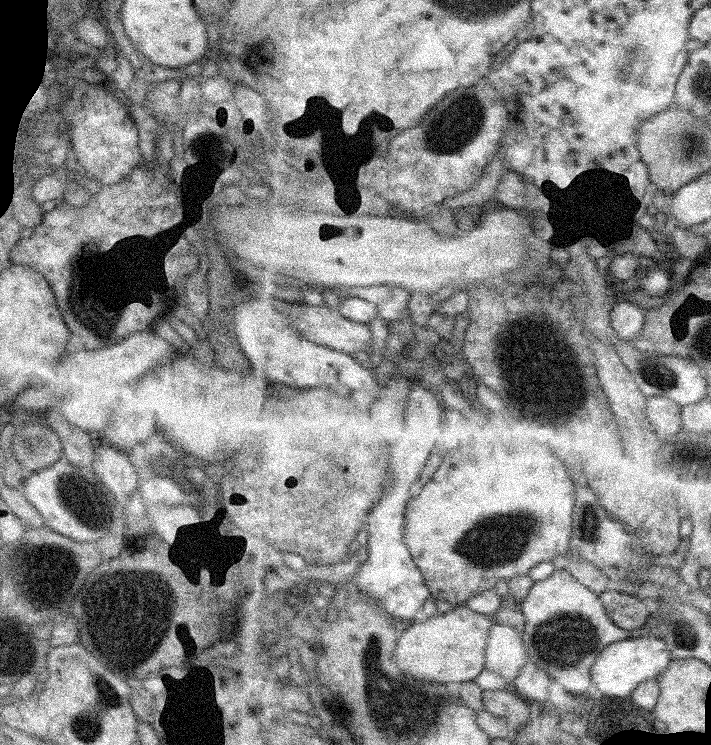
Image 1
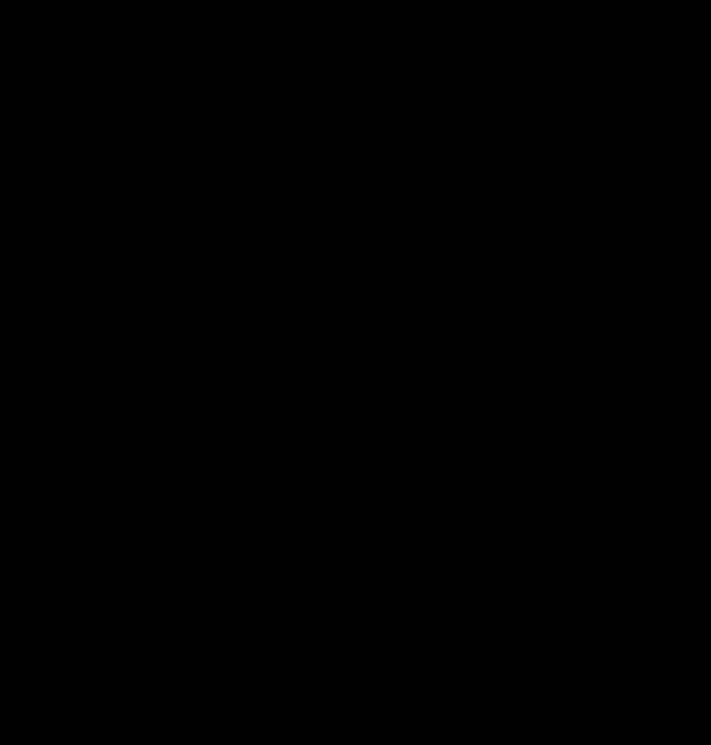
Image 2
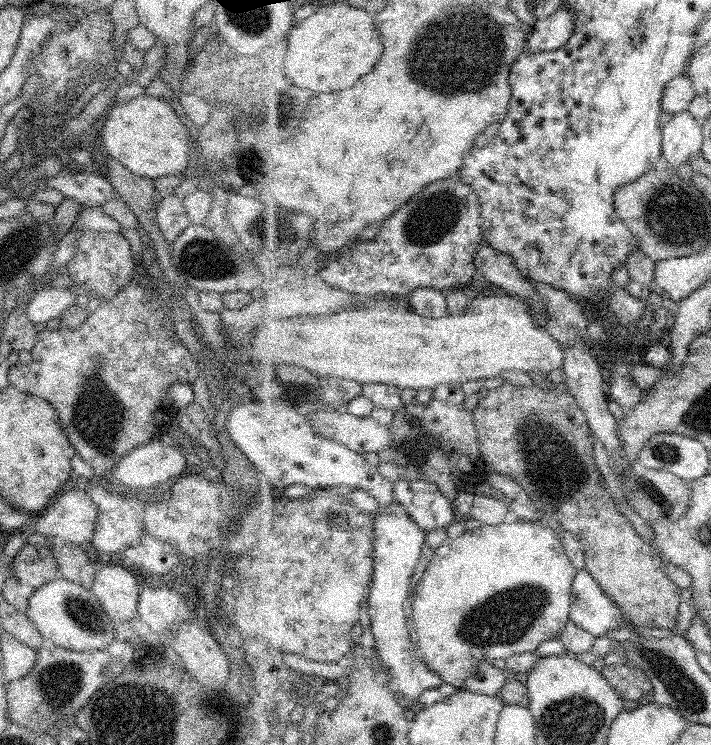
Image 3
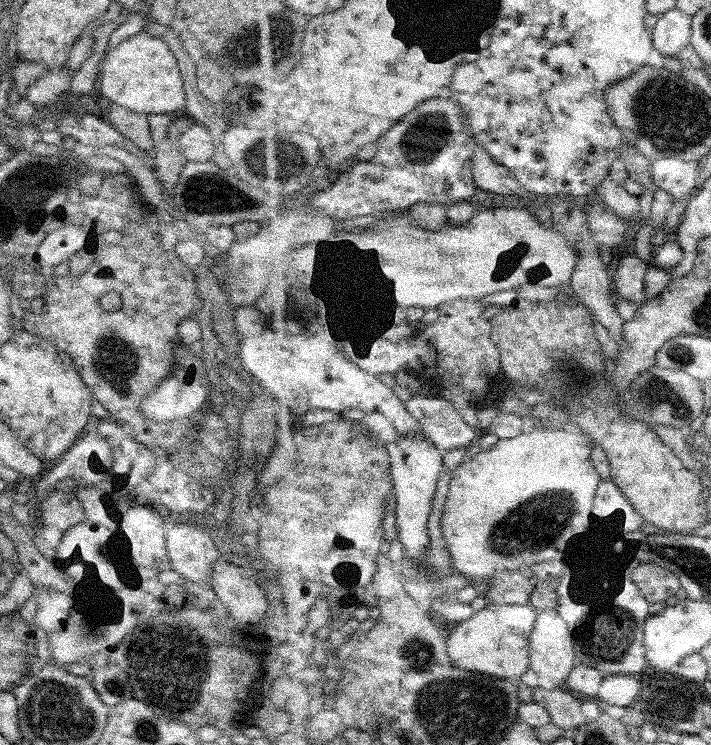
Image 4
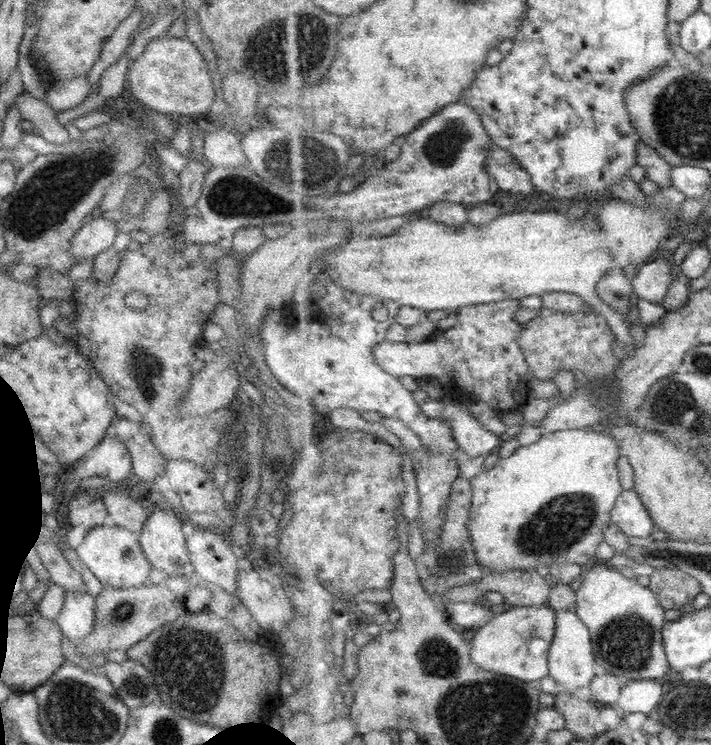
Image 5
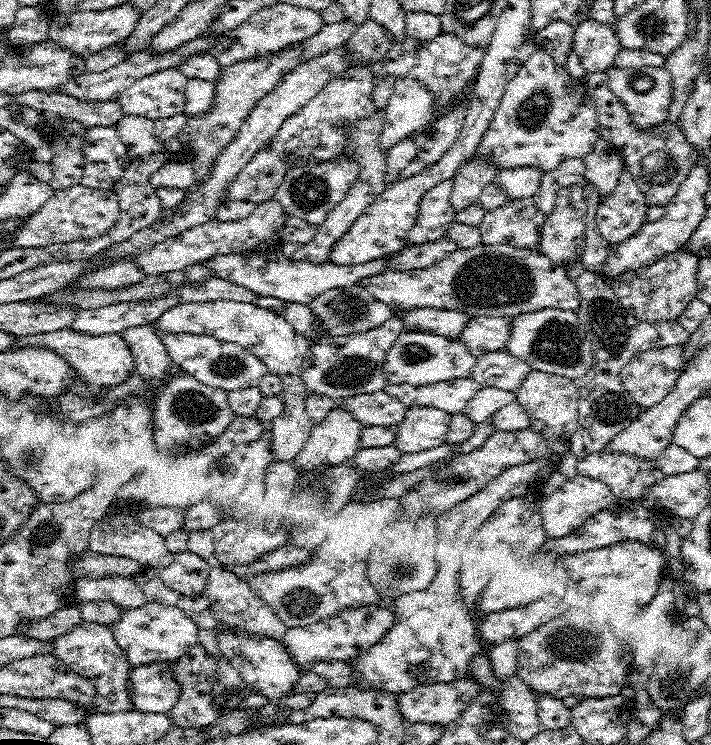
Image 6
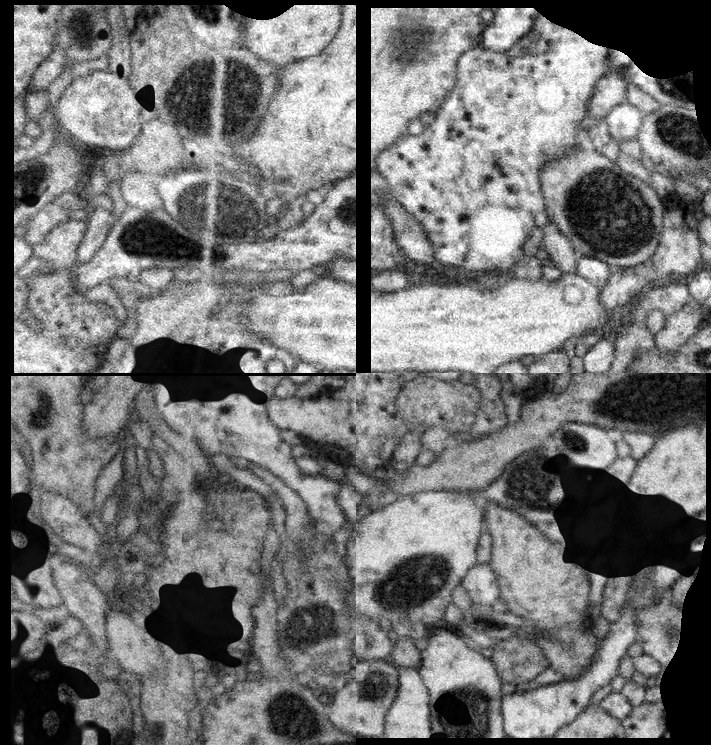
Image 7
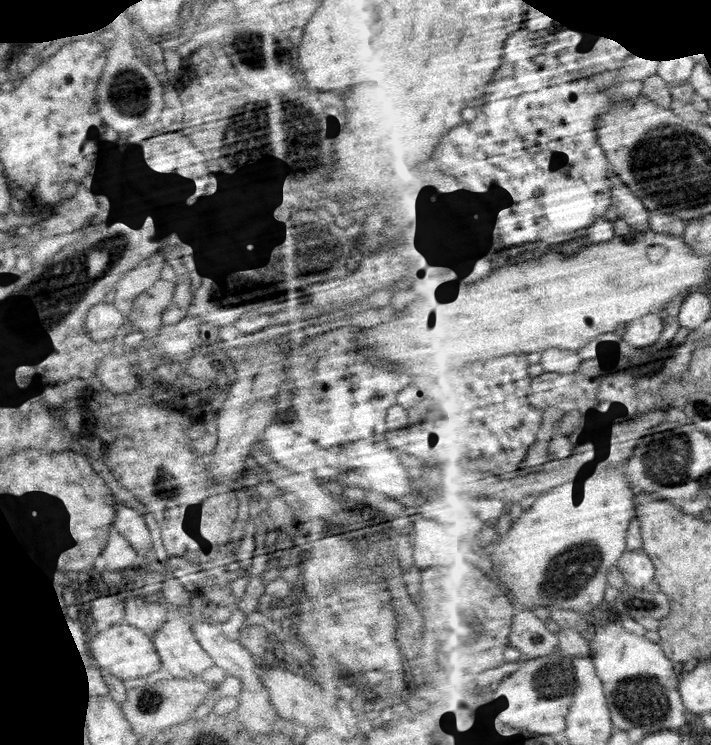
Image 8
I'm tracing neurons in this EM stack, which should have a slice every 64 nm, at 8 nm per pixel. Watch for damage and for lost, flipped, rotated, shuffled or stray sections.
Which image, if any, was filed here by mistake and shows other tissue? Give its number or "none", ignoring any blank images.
6

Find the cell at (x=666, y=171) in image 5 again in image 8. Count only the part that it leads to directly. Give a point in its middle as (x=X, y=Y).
(x=630, y=207)

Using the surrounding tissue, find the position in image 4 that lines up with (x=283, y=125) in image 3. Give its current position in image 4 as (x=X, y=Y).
(x=275, y=53)

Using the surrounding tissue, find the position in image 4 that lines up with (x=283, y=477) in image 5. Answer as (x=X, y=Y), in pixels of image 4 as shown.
(x=261, y=475)

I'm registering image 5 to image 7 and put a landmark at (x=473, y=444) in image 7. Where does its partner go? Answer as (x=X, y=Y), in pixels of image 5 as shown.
(x=605, y=377)

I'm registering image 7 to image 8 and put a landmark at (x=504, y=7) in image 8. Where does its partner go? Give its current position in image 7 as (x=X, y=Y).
(x=465, y=26)

